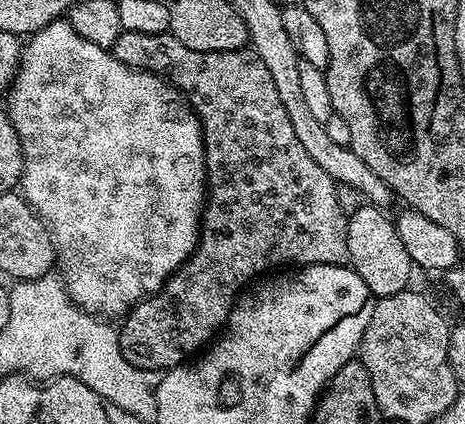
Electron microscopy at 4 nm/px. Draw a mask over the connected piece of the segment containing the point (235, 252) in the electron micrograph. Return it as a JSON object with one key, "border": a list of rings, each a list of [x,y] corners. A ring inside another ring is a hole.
{"border":[[[123,31],[119,38],[112,43],[110,51],[114,58],[118,58],[118,62],[122,62],[126,66],[140,68],[144,72],[155,72],[156,75],[164,77],[187,100],[193,112],[200,119],[200,133],[204,138],[206,203],[200,217],[200,235],[196,241],[196,249],[193,250],[191,258],[185,264],[180,265],[177,272],[168,277],[168,281],[163,284],[159,292],[155,292],[153,296],[149,296],[133,306],[132,311],[127,313],[126,319],[123,321],[125,324],[119,325],[118,328],[122,358],[126,358],[126,362],[130,362],[130,366],[138,366],[142,370],[163,373],[169,368],[177,368],[179,364],[185,363],[193,354],[199,353],[223,329],[224,325],[228,323],[228,315],[232,312],[233,304],[245,291],[246,285],[255,281],[261,274],[267,273],[269,270],[279,269],[276,268],[279,264],[296,264],[292,266],[307,266],[310,264],[347,265],[346,230],[348,229],[348,216],[342,212],[341,206],[338,206],[338,199],[335,194],[336,181],[330,178],[330,174],[326,174],[326,170],[322,170],[322,166],[318,166],[318,162],[314,162],[314,158],[310,158],[310,154],[306,154],[302,142],[298,142],[298,138],[294,134],[294,126],[290,126],[286,106],[282,106],[282,98],[278,98],[278,90],[274,87],[274,78],[270,78],[270,70],[266,70],[266,62],[262,62],[262,58],[258,58],[256,52],[249,50],[247,47],[238,50],[226,50],[225,52],[190,50],[186,46],[182,46],[182,42],[178,42],[178,38],[174,38],[169,31],[162,34],[134,34],[133,32]]]}

